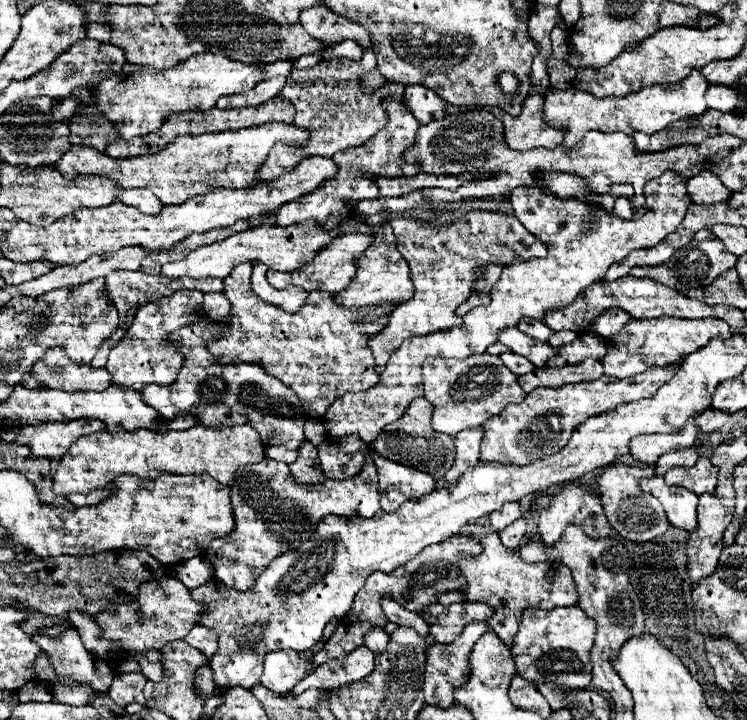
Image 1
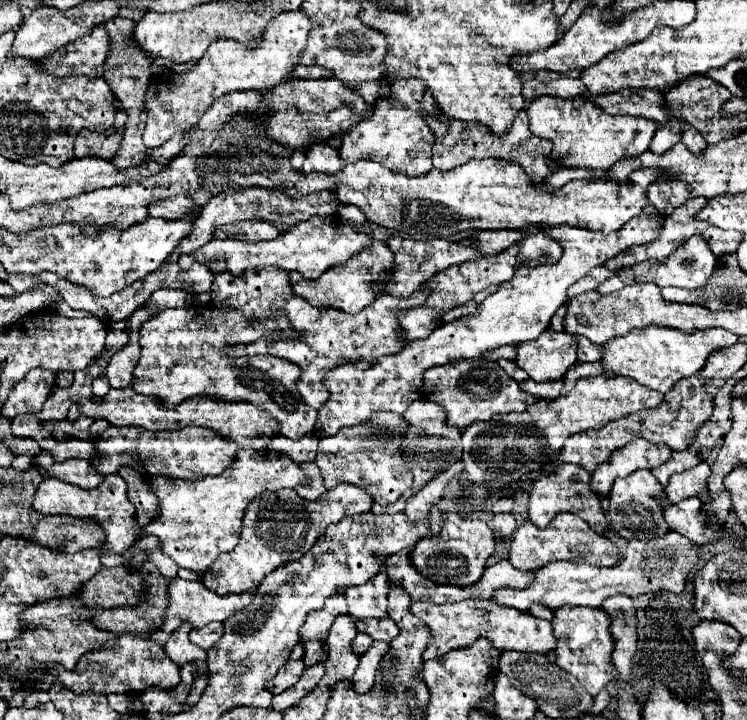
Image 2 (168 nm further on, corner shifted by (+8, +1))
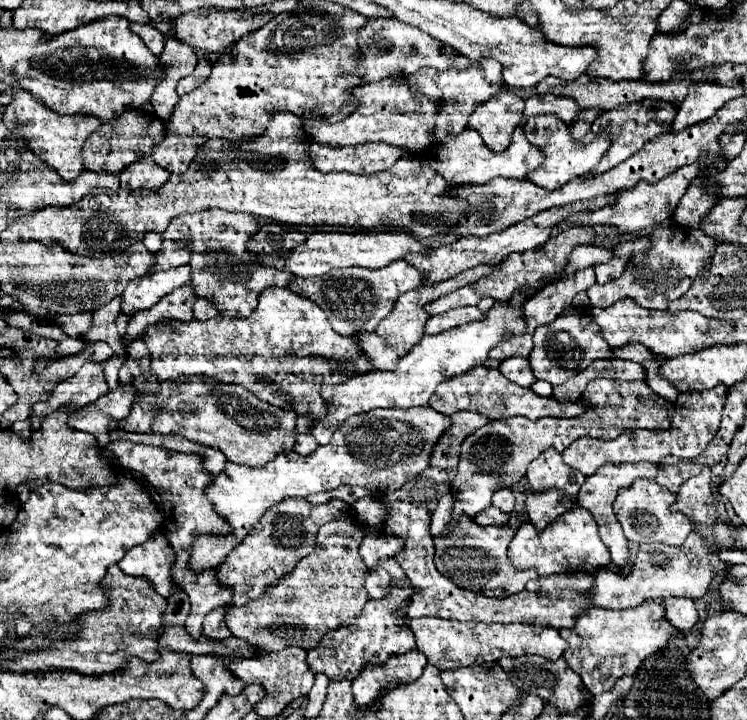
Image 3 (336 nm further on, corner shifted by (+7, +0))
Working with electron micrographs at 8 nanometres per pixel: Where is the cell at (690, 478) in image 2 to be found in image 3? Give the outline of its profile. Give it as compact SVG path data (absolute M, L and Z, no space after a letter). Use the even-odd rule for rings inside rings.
M703 466L699 476L693 476L681 484L673 510L693 516L697 524L709 524L709 520L729 520L725 504L711 488L711 470L707 466Z

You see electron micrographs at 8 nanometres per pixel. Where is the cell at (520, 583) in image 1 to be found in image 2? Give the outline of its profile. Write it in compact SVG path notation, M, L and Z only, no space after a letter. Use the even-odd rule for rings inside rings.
M670 531L660 539L650 541L630 541L622 563L614 567L594 567L588 563L570 563L570 561L554 561L542 569L532 571L534 583L526 589L496 589L492 597L496 603L516 607L520 611L528 611L530 603L542 603L550 609L560 609L564 605L584 605L584 607L602 607L604 599L612 595L628 595L638 597L644 593L682 593L690 579L690 573L698 565L698 547L680 533Z

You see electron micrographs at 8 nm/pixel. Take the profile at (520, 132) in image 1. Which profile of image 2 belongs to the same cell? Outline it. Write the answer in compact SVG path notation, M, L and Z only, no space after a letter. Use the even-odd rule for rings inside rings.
M520 111L510 127L510 131L502 137L490 133L482 123L460 123L456 119L450 117L448 121L448 131L444 135L444 131L440 131L440 135L436 135L436 145L434 145L434 167L440 171L450 171L456 165L464 165L470 159L500 159L500 161L510 161L510 163L518 163L524 171L528 171L532 175L532 179L536 179L536 183L542 183L552 171L548 167L548 157L552 153L552 143L548 139L540 139L536 135L532 135L532 131L528 129L528 117L526 111Z

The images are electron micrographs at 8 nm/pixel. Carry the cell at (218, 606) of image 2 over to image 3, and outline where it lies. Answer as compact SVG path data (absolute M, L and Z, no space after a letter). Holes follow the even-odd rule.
M349 518L331 520L319 528L313 552L271 584L265 594L249 600L245 606L225 606L225 622L233 636L245 638L267 652L287 646L311 650L329 630L337 630L347 620L358 617L367 602L367 568L357 554L363 536L363 526Z

